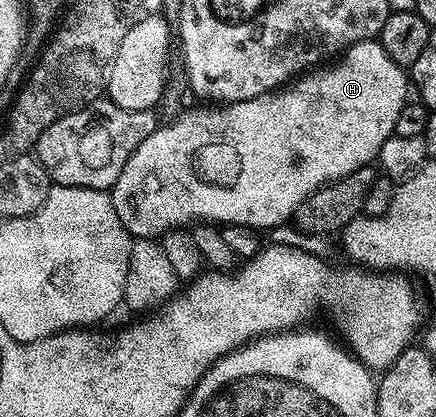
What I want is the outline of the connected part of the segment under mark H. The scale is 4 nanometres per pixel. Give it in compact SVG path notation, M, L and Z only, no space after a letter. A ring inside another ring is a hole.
M378 40L358 42L344 50L338 60L332 61L322 68L312 69L294 79L290 84L278 90L272 90L270 94L262 94L253 100L245 100L244 102L223 105L203 104L200 105L203 106L200 110L185 111L180 118L173 119L168 126L156 125L154 132L145 136L145 140L141 140L141 144L137 144L137 152L133 152L129 156L125 168L121 168L121 176L117 176L114 186L111 187L109 193L113 200L113 208L117 208L117 216L121 216L121 224L125 224L125 228L135 240L159 240L163 235L174 230L191 228L196 224L222 224L223 226L241 224L242 226L253 226L260 232L266 231L266 226L269 226L268 228L282 227L294 219L295 209L313 192L317 192L319 187L349 176L357 168L372 165L378 159L381 144L385 144L385 140L389 140L395 133L397 115L401 113L401 108L408 100L409 78L404 67L394 62Z

